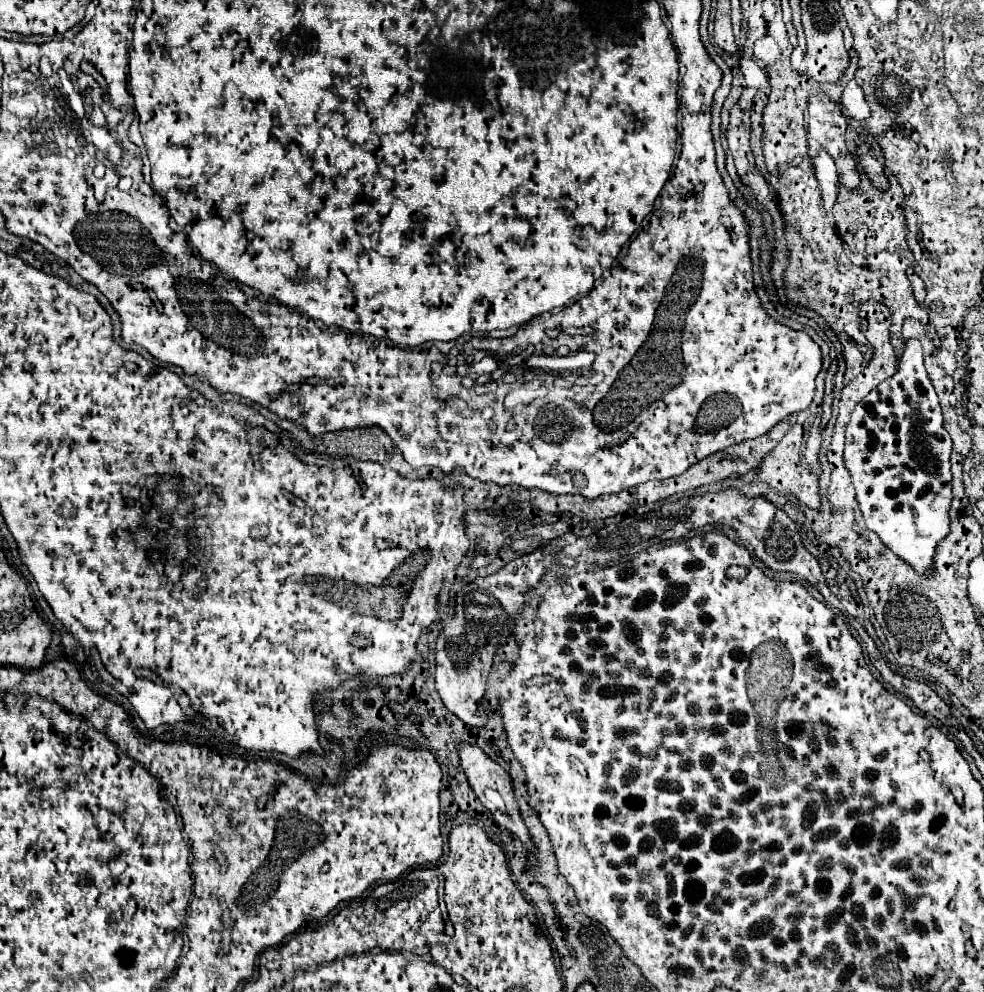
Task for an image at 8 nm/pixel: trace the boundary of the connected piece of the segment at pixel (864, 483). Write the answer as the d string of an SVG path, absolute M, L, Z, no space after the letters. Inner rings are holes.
M910 339L906 341L906 349L900 357L900 361L896 363L896 373L888 379L888 381L882 381L876 389L872 389L852 411L852 417L850 417L850 423L846 425L846 449L844 449L844 461L846 461L846 469L850 471L852 475L852 483L856 487L856 499L860 503L860 509L862 509L862 515L864 515L864 521L866 521L866 527L874 533L878 533L878 537L882 539L882 543L892 549L898 557L902 557L906 563L912 565L912 569L922 575L922 577L930 577L932 571L934 571L934 553L936 553L936 547L938 543L950 533L950 503L952 503L952 473L950 473L950 451L952 451L952 439L950 435L942 429L942 413L940 413L940 403L938 403L938 395L928 379L928 373L924 369L924 361L922 361L922 347L920 347L920 341L916 339Z

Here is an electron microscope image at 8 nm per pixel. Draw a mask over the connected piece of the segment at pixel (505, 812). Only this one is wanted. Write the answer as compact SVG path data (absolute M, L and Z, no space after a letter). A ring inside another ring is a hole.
M458 743L458 755L460 755L460 765L466 773L466 779L470 783L470 787L474 789L474 793L478 795L478 799L482 801L482 805L494 815L494 819L506 827L510 833L514 833L528 849L532 849L532 841L530 841L530 835L528 835L528 829L520 817L520 811L518 811L518 803L514 799L514 791L512 791L512 779L508 775L506 769L502 769L496 761L492 761L486 753L482 753L480 747L472 745L472 743Z

